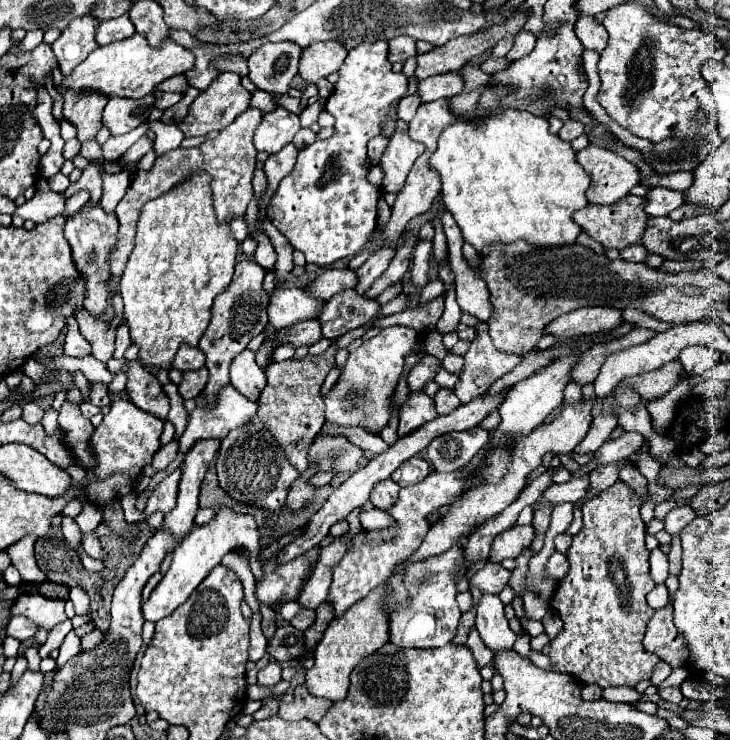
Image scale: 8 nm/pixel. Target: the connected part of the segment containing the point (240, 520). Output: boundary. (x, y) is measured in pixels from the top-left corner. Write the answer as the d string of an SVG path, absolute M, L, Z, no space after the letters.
M220 507L216 511L216 515L212 517L210 525L200 525L200 527L194 527L184 539L182 543L174 549L172 553L172 565L168 569L168 573L164 575L164 579L154 587L150 599L142 605L142 613L144 613L144 619L150 619L150 621L158 621L158 619L164 619L168 617L178 605L182 605L190 593L200 585L200 581L222 561L222 557L238 547L246 547L250 551L250 557L252 557L253 566L251 571L255 579L262 577L262 570L260 562L258 561L258 539L260 539L260 531L258 531L258 525L254 521L252 515L242 515L242 513L236 513L232 511L230 507Z

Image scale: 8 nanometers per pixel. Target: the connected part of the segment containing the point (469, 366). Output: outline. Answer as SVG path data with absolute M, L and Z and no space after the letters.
M478 321L476 339L472 341L468 353L464 355L466 363L460 371L460 381L456 383L454 391L462 403L468 403L488 391L488 385L492 381L498 381L508 369L516 367L516 361L520 361L518 355L506 355L494 349L490 335L488 335L488 323Z

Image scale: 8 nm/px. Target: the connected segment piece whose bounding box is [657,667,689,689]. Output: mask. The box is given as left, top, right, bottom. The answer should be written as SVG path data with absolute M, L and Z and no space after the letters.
M684 667L674 668L670 676L664 680L657 688L663 689L670 686L680 686L688 677L689 672Z

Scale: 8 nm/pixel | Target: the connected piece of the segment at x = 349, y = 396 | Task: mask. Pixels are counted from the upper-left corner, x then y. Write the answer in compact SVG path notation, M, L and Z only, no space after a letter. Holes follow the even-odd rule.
M394 325L394 327L382 329L378 335L364 341L356 351L352 351L350 359L346 361L342 369L338 383L324 397L326 419L338 425L362 427L368 433L382 429L388 423L392 397L404 373L406 357L414 351L418 341L420 341L420 333L416 329ZM348 405L352 409L348 409Z

